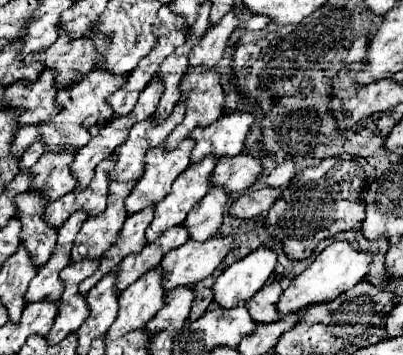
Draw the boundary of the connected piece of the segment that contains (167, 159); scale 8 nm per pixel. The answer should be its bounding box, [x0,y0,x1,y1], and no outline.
[124,139,194,215]

